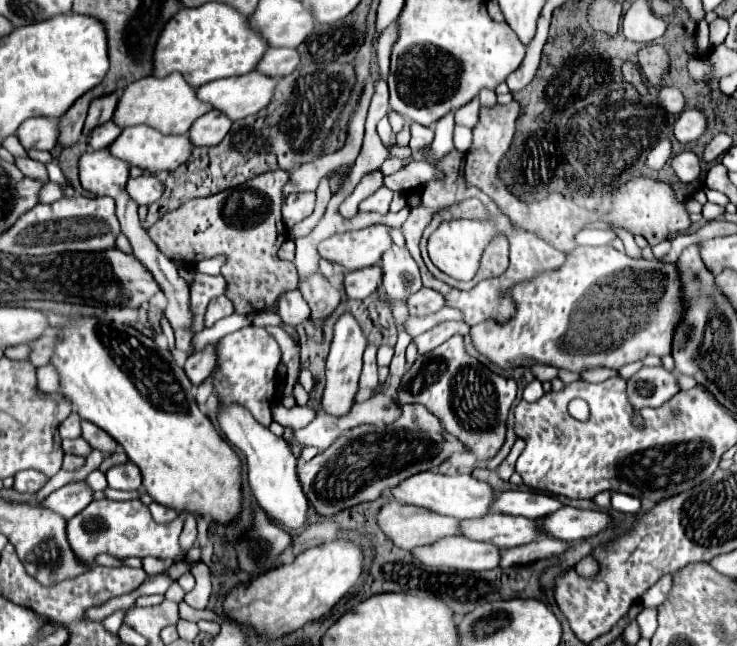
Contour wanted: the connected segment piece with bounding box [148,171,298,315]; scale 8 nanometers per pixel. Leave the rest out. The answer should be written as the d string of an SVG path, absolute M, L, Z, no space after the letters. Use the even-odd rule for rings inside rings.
M266 171L232 189L204 199L192 199L156 221L148 229L148 235L178 267L184 267L184 263L194 267L196 257L226 255L228 261L222 267L222 275L228 281L228 299L234 311L242 315L252 309L266 311L274 305L278 295L298 283L294 263L278 261L276 257L280 245L288 239L288 231L280 217L282 189L288 179L288 171Z

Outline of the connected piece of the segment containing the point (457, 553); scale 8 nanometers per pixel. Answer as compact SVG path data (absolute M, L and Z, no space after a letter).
M458 535L442 537L430 545L422 545L410 551L412 557L420 559L422 565L432 569L466 569L466 571L486 571L498 567L500 549L488 543L472 541Z

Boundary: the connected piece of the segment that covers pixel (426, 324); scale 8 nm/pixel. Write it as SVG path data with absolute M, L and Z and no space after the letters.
M434 313L434 315L422 315L422 317L414 317L414 315L408 315L408 321L404 325L408 325L408 335L410 337L418 337L420 333L432 329L436 323L444 321L446 319L446 313Z

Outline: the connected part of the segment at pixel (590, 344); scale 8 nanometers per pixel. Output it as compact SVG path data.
M612 245L578 247L568 255L566 263L558 271L542 273L534 281L524 281L512 287L510 293L518 303L518 311L508 323L478 323L470 327L470 337L476 351L500 369L532 367L532 363L554 365L558 369L576 373L596 367L620 369L622 365L640 361L646 355L670 355L672 335L684 313L680 291L682 283L676 263L662 263L658 259L630 259L626 253L618 253Z

